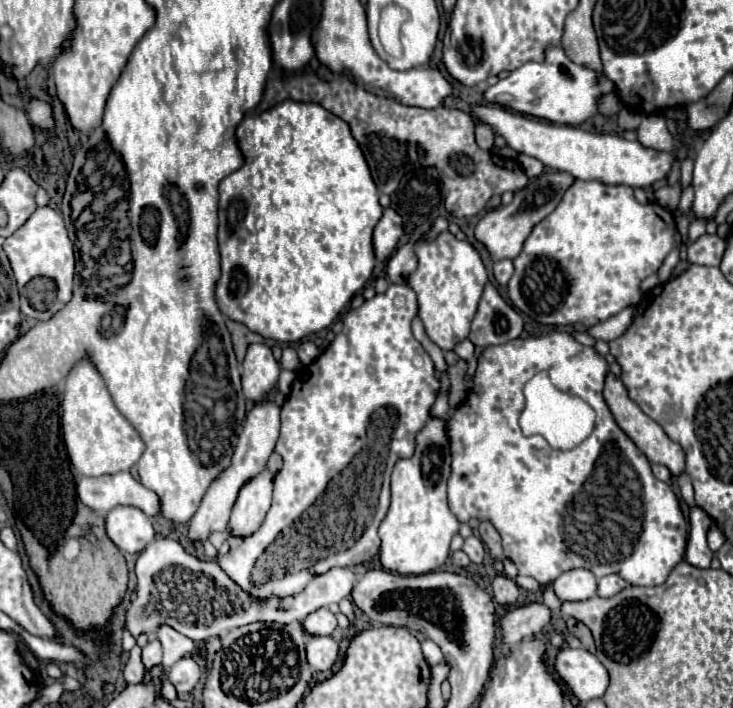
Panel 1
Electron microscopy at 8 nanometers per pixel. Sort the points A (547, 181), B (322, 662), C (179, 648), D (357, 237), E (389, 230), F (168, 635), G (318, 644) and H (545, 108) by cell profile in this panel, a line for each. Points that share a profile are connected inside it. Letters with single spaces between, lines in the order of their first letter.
A
B G
C F
D
E
H

